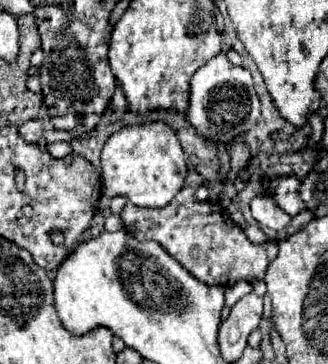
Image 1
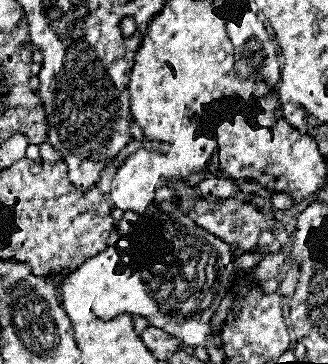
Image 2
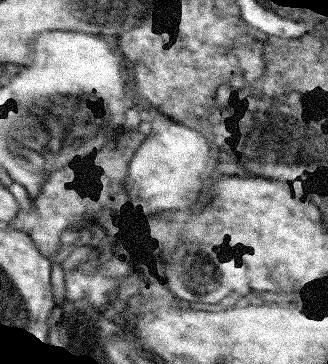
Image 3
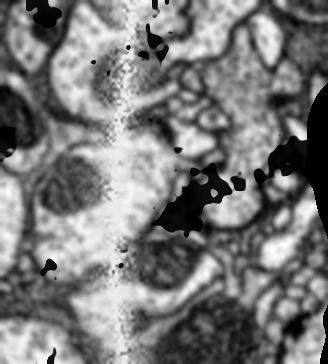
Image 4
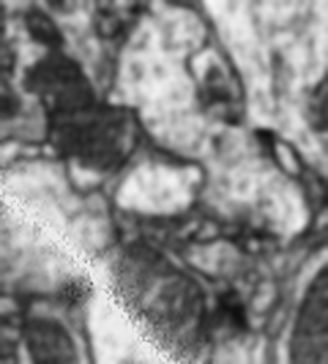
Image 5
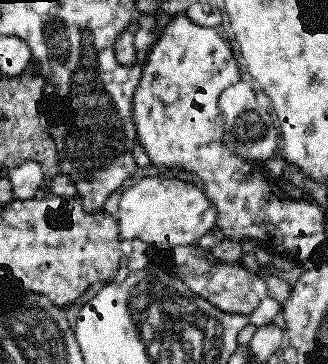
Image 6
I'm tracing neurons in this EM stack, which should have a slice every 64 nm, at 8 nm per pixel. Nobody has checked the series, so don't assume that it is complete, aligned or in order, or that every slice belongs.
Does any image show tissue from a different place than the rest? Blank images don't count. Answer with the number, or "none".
4

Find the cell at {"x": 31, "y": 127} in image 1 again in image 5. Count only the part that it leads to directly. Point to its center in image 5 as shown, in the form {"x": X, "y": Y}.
{"x": 2, "y": 154}

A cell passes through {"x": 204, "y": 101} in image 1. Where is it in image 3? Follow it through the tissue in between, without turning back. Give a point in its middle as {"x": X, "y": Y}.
{"x": 197, "y": 272}

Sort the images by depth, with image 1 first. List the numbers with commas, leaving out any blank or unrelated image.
1, 3, 6, 2, 5

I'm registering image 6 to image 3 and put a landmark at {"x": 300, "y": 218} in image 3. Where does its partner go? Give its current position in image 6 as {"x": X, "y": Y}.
{"x": 154, "y": 66}

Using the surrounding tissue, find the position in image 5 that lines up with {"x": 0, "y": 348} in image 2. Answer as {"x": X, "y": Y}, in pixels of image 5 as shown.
{"x": 12, "y": 360}

